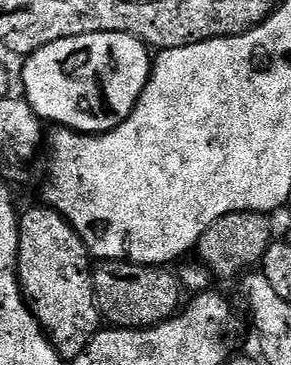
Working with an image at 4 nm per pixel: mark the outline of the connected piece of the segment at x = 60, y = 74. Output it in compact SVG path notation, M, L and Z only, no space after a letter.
M81 34L81 38L65 38L61 42L53 42L49 46L45 46L41 50L37 50L31 56L26 57L23 68L23 88L25 99L31 108L39 115L40 120L50 122L52 125L71 128L74 132L86 132L88 134L98 134L113 130L121 122L125 122L129 118L131 111L137 106L137 102L141 98L141 94L145 90L147 80L151 76L151 65L153 63L152 53L146 44L143 44L137 38L133 38L133 34Z

